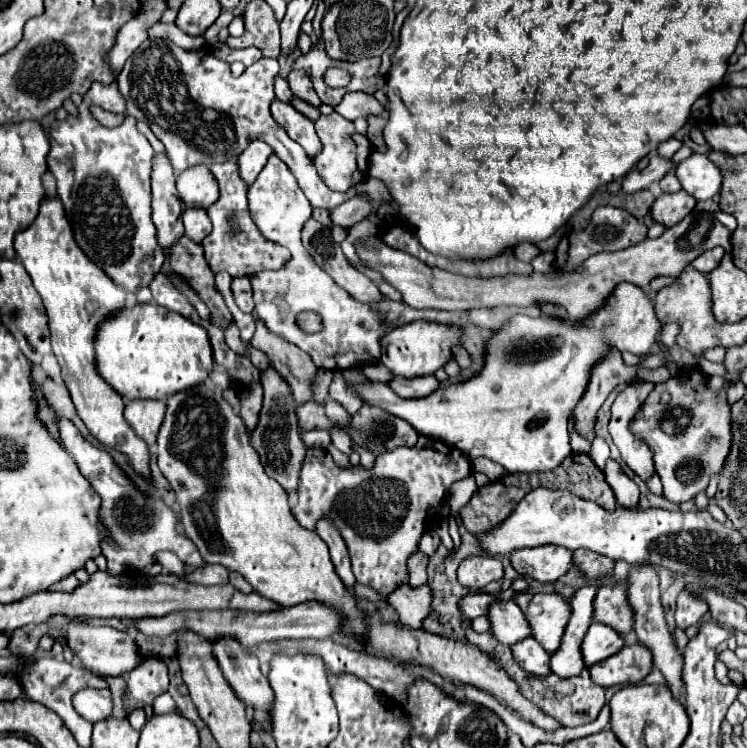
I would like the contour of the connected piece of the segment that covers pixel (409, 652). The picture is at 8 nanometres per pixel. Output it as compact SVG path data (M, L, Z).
M375 622L375 624L371 624L367 634L363 636L361 644L369 646L375 652L385 652L387 656L393 656L399 660L413 660L423 666L429 666L453 682L469 684L479 690L485 690L495 700L503 702L513 712L517 712L523 720L531 722L537 728L543 728L545 732L553 732L553 730L561 728L561 722L541 714L541 710L537 710L537 706L533 706L531 702L527 702L527 698L523 698L523 694L519 694L517 682L513 682L513 678L503 670L503 666L497 662L497 658L493 658L489 654L481 654L479 646L475 646L475 644L449 640L445 636L439 636L439 634L433 634L427 630L413 630L401 622Z

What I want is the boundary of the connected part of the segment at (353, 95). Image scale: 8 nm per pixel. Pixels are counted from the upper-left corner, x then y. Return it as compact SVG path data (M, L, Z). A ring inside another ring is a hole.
M349 92L349 94L345 94L345 98L341 100L341 104L335 106L335 110L347 120L367 118L371 114L383 114L383 106L375 100L375 96L365 94L365 92Z

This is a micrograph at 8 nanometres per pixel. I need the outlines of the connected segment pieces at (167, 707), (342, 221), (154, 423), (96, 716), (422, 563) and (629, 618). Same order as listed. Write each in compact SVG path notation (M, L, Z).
M169 692L161 694L161 696L155 700L155 704L153 704L153 712L157 712L157 714L163 714L163 712L175 712L175 710L177 710L177 706L175 706L175 700L171 698Z
M351 198L351 200L347 200L341 206L331 210L331 222L335 226L349 228L355 222L363 220L369 212L371 212L371 204L367 200L363 200L363 198Z
M147 399L128 401L123 416L127 424L135 430L135 434L153 448L157 442L161 420L165 418L165 402Z
M109 688L105 690L79 690L73 696L73 706L79 716L83 716L89 722L99 722L105 720L111 714L111 692Z
M417 552L409 558L409 584L419 588L427 582L427 564L429 558L423 552Z
M603 584L595 596L593 618L609 624L619 634L627 636L633 630L633 610L629 610L625 586Z

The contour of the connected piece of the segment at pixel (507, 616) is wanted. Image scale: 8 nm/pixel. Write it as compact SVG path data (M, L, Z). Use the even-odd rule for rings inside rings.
M497 600L489 610L489 618L493 622L495 638L503 644L513 646L533 634L523 610L519 610L513 600Z

